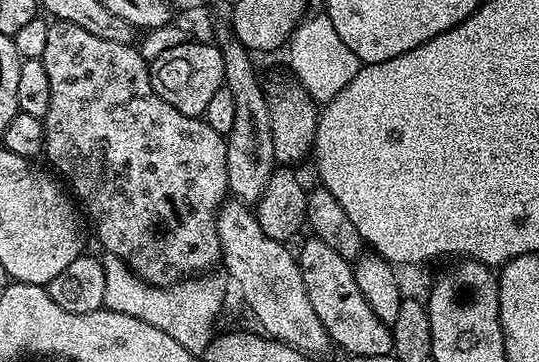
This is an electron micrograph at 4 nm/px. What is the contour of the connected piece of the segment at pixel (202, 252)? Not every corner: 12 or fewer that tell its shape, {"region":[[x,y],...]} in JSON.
{"region":[[53,20],[43,156],[148,284],[221,259],[226,137]]}

